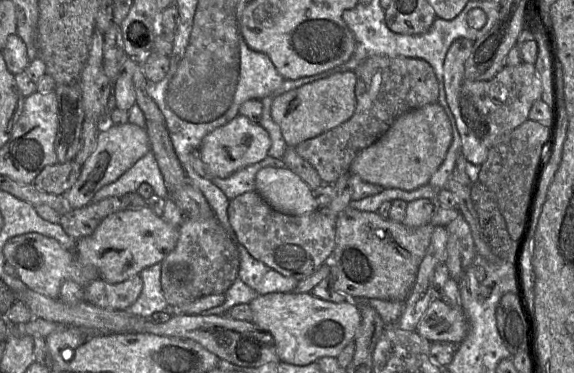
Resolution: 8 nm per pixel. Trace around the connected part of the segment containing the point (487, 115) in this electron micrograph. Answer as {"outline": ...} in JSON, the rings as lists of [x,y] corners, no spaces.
{"outline":[[[467,38],[455,40],[446,53],[443,64],[444,90],[448,107],[454,117],[462,143],[462,154],[474,165],[482,165],[488,155],[493,141],[500,135],[511,131],[529,119],[529,111],[537,100],[541,100],[543,86],[540,77],[532,64],[521,63],[517,66],[505,66],[489,81],[469,81],[464,77],[465,62],[468,59],[474,41]]]}

